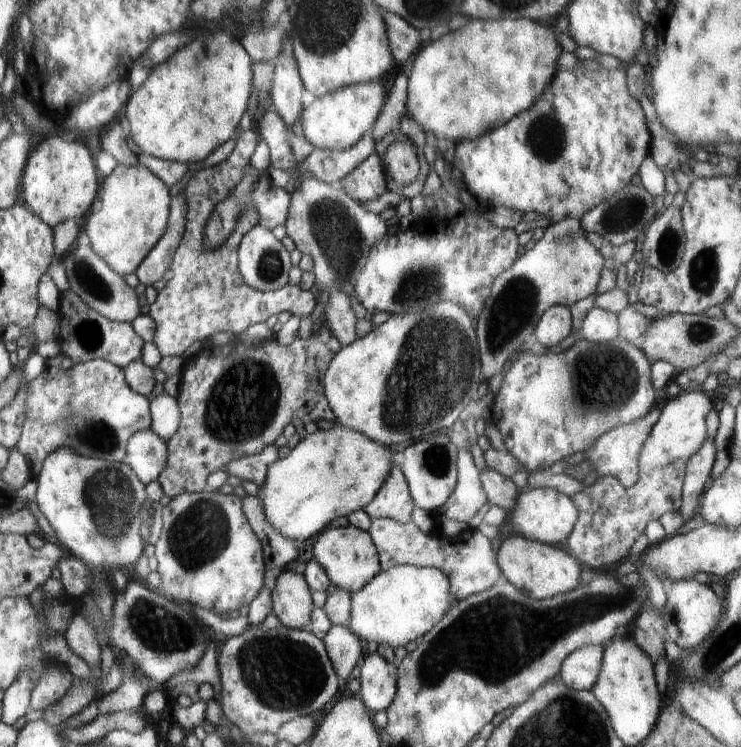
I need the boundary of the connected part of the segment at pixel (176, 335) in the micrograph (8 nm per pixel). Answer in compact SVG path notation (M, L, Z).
M254 128L238 131L237 141L227 160L217 165L200 169L190 175L183 189L186 200L186 222L184 234L172 257L172 278L163 290L157 294L156 301L150 305L148 315L156 323L154 344L161 356L181 356L195 341L202 341L217 332L232 332L239 335L248 326L265 322L270 316L289 312L291 316L310 318L316 308L316 295L305 291L300 285L289 282L274 291L262 292L251 288L244 282L237 265L237 250L244 234L258 224L258 212L248 208L240 214L236 228L228 240L218 248L207 248L204 241L204 226L214 212L214 206L220 204L242 180L244 168L250 164L250 157L258 146Z

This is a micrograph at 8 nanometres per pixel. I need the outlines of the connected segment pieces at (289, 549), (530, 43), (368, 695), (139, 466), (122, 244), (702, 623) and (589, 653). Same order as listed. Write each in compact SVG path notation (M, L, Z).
M246 495L241 499L242 510L246 515L256 538L262 544L264 564L264 586L272 590L276 586L277 578L280 576L290 562L298 558L300 546L294 540L282 536L266 518L262 498Z
M518 18L518 20L470 20L466 26L454 30L454 32L448 32L444 38L436 40L436 42L430 42L428 46L420 46L420 50L415 54L411 63L409 63L409 77L407 80L407 103L406 113L424 132L429 132L434 135L435 138L446 138L446 140L452 140L452 142L458 142L458 140L472 140L472 138L478 138L482 136L484 132L488 132L490 128L496 128L500 124L504 124L508 118L514 118L518 112L522 110L528 110L528 106L532 106L540 94L544 92L544 88L552 82L554 73L557 69L557 60L560 56L562 49L556 36L555 23L543 23L534 22L534 20L528 20L528 18Z
M376 652L363 659L361 665L361 690L358 697L371 715L379 710L386 710L396 696L398 686L396 664L386 662Z
M152 429L134 434L128 440L126 460L138 480L146 486L156 482L164 472L168 458L167 442L156 436Z
M142 162L134 166L118 165L107 176L100 181L100 195L98 197L98 206L100 210L94 209L81 221L82 231L88 234L90 246L104 261L118 272L120 275L132 274L138 265L148 256L148 253L156 246L156 243L162 238L168 226L168 210L170 210L169 186L164 184L158 176L154 176L149 168L146 168Z
M679 580L670 584L660 616L669 640L686 652L696 650L696 646L700 646L702 640L706 640L708 634L716 630L722 620L723 607L723 600L714 593L712 587L695 580Z
M602 645L574 650L562 663L560 677L563 683L574 690L590 691L600 674L603 652Z

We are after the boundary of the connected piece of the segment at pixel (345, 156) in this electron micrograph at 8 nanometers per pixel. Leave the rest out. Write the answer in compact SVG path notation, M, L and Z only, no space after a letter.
M372 129L349 149L342 152L314 148L310 156L298 164L298 168L312 172L318 180L333 184L346 178L354 168L358 168L369 154L375 152Z

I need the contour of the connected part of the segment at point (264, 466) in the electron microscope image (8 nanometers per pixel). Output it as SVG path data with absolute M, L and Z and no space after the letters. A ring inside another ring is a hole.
M272 445L266 446L260 454L236 457L230 460L224 468L224 472L230 476L236 476L243 481L252 481L258 488L264 486L266 474L270 464L274 464L279 458L279 450Z

